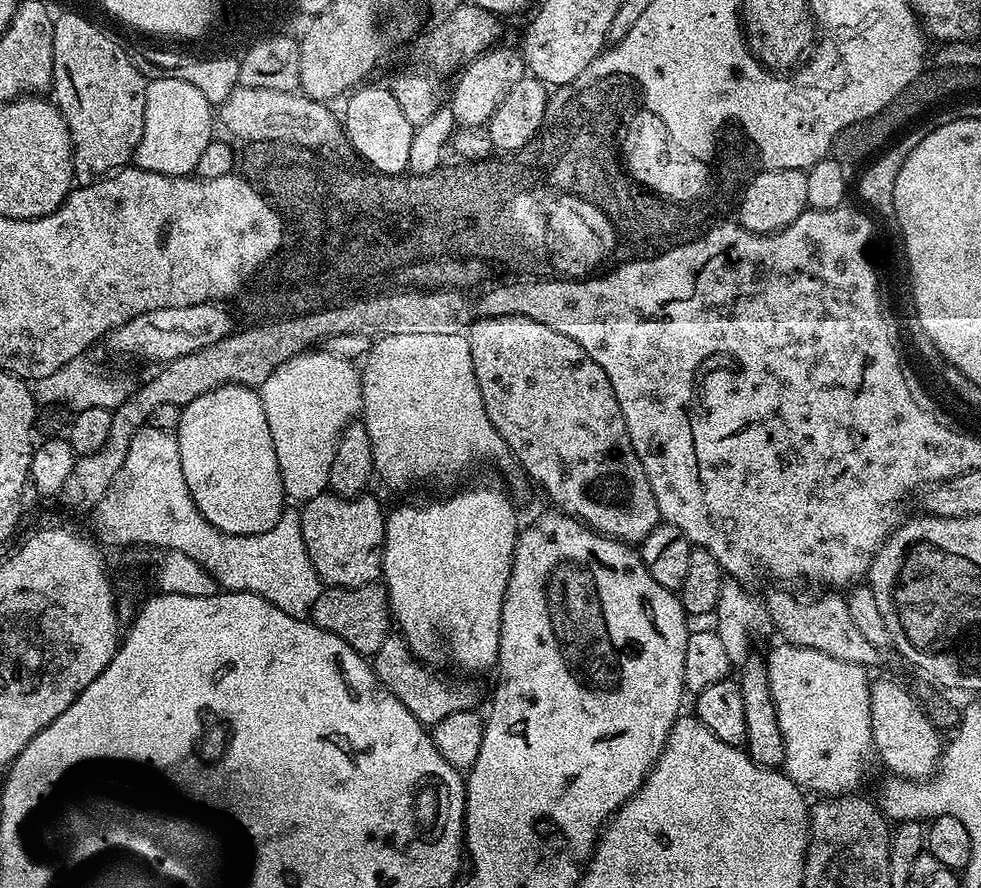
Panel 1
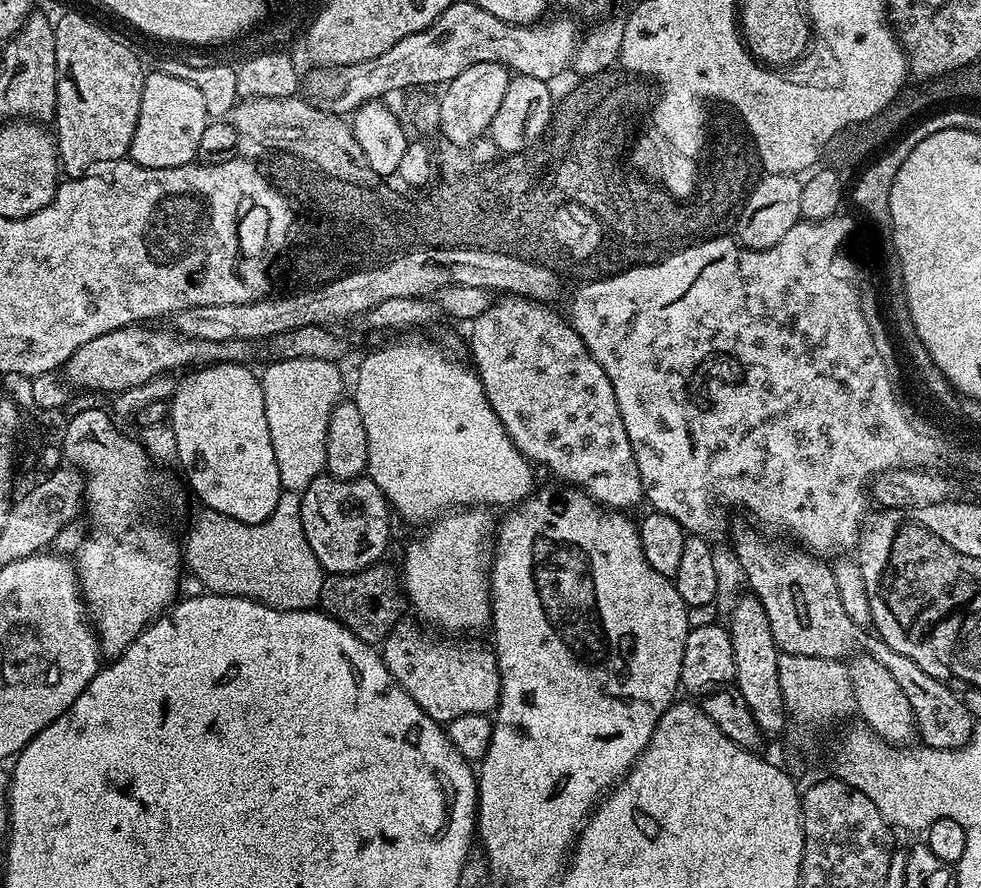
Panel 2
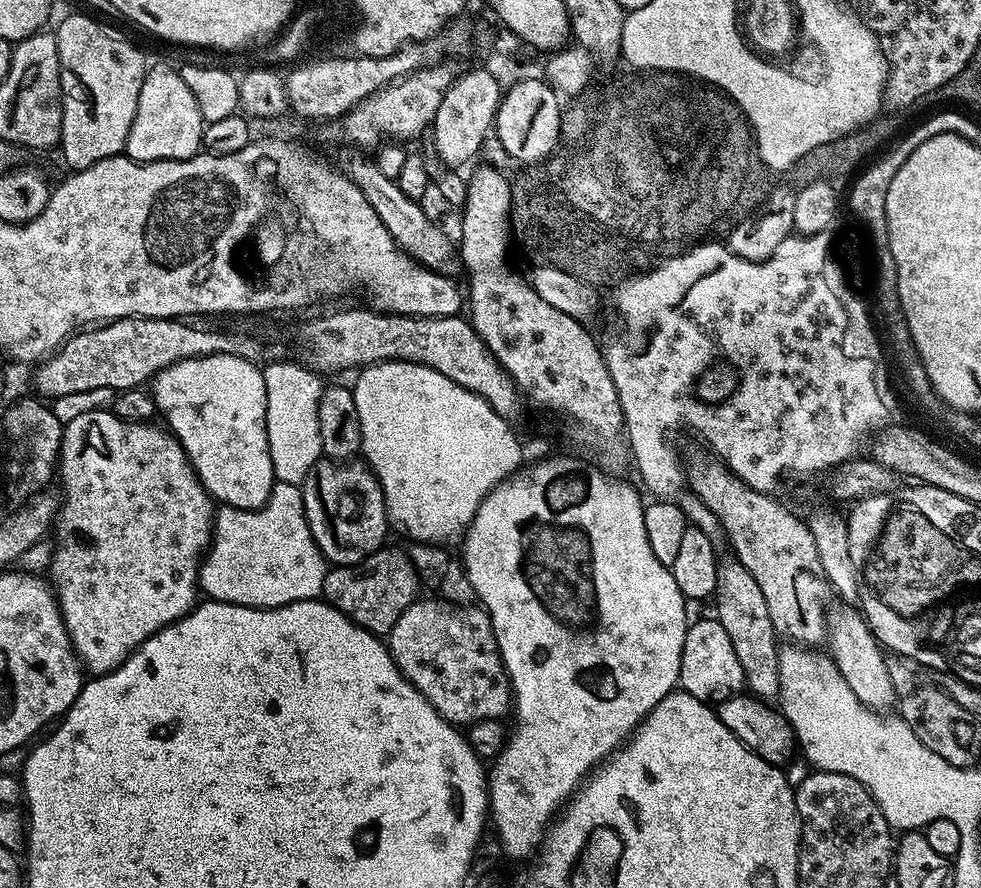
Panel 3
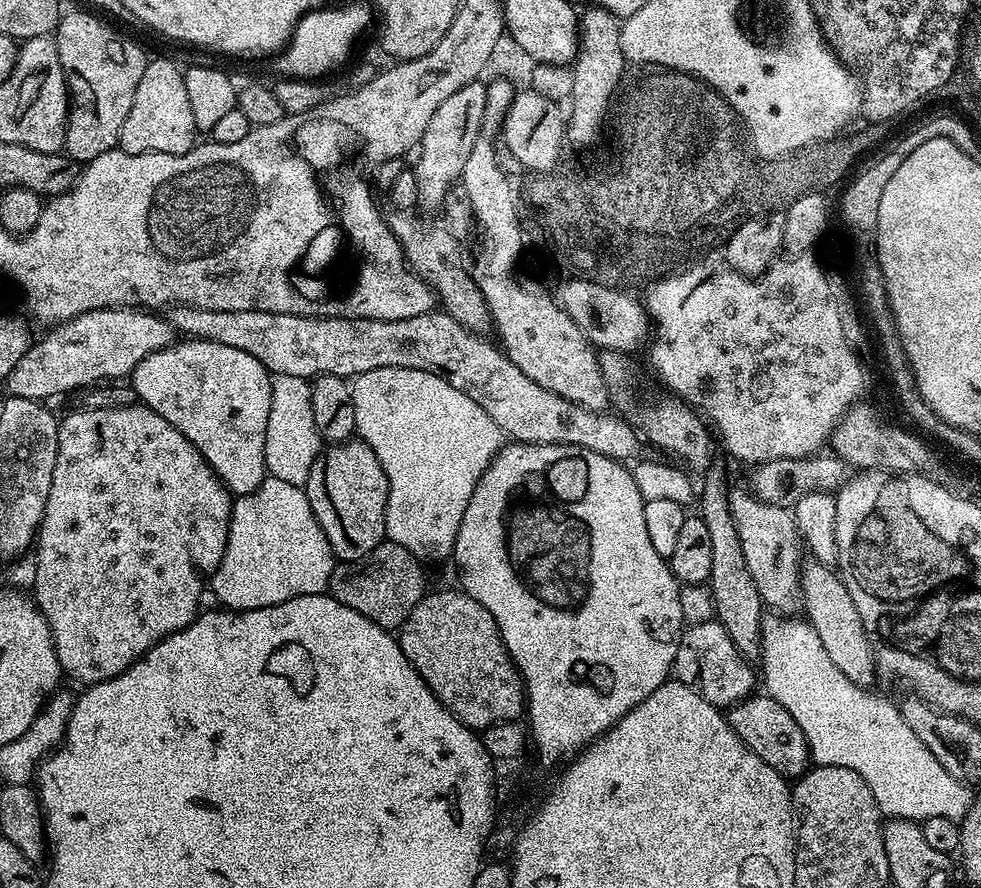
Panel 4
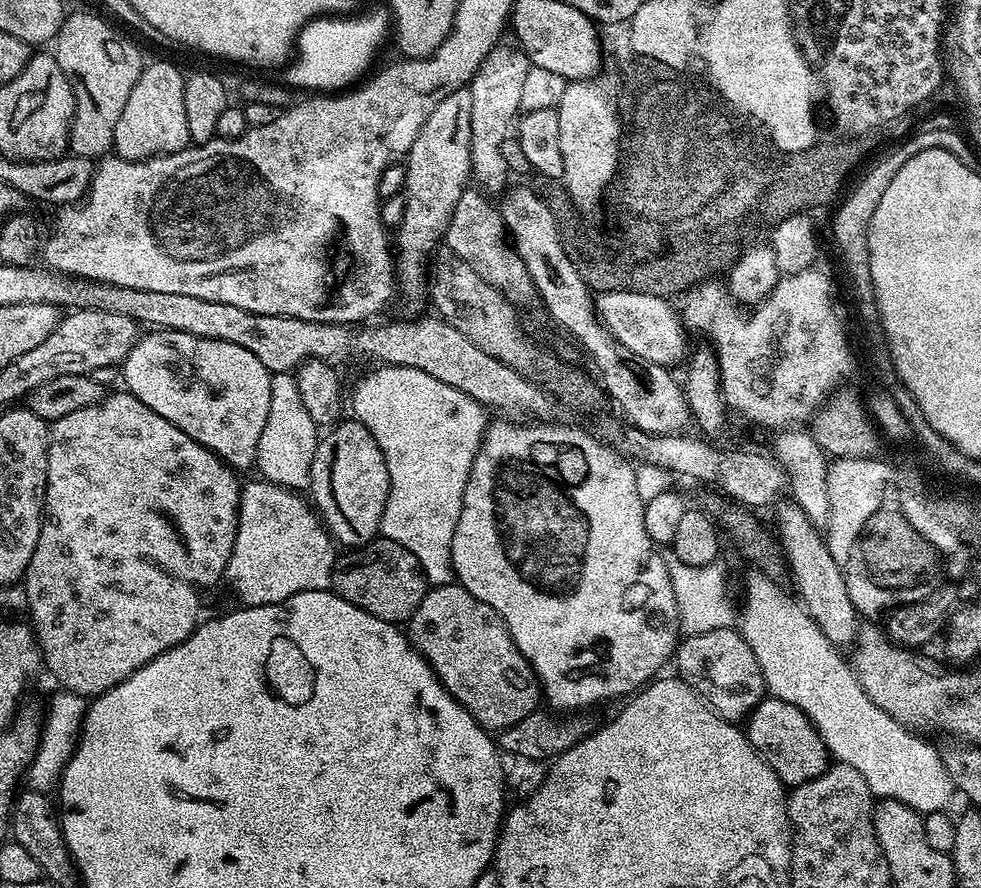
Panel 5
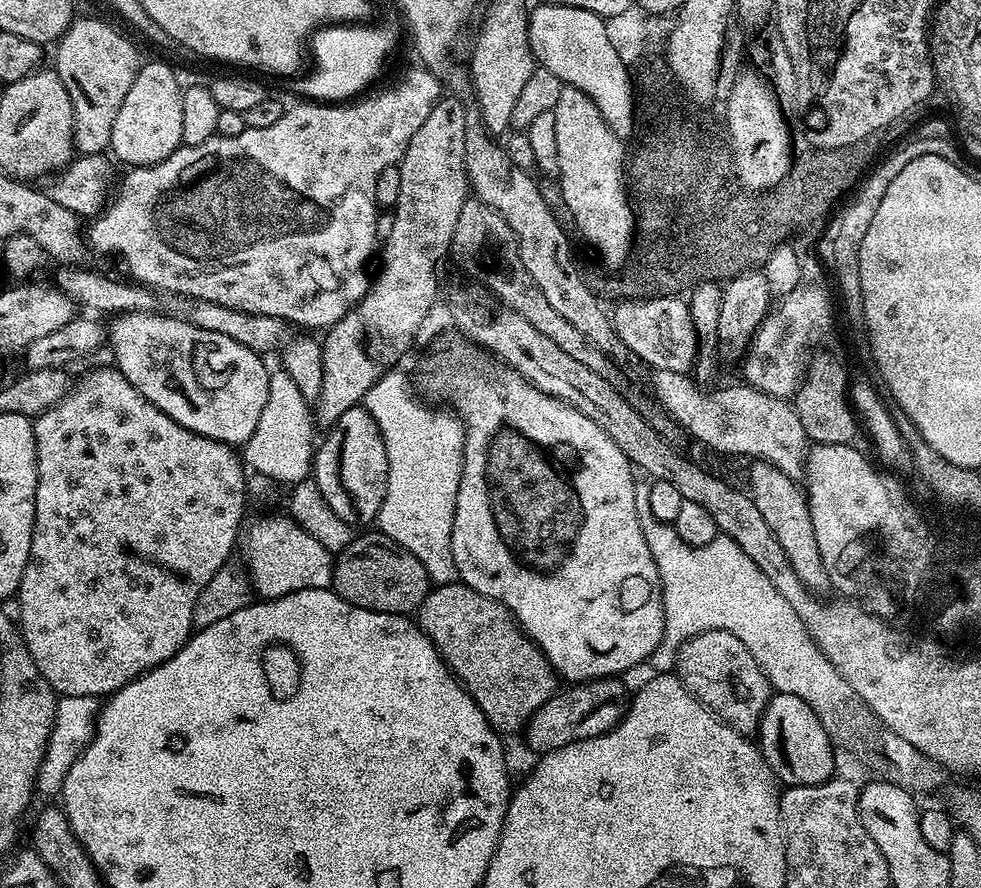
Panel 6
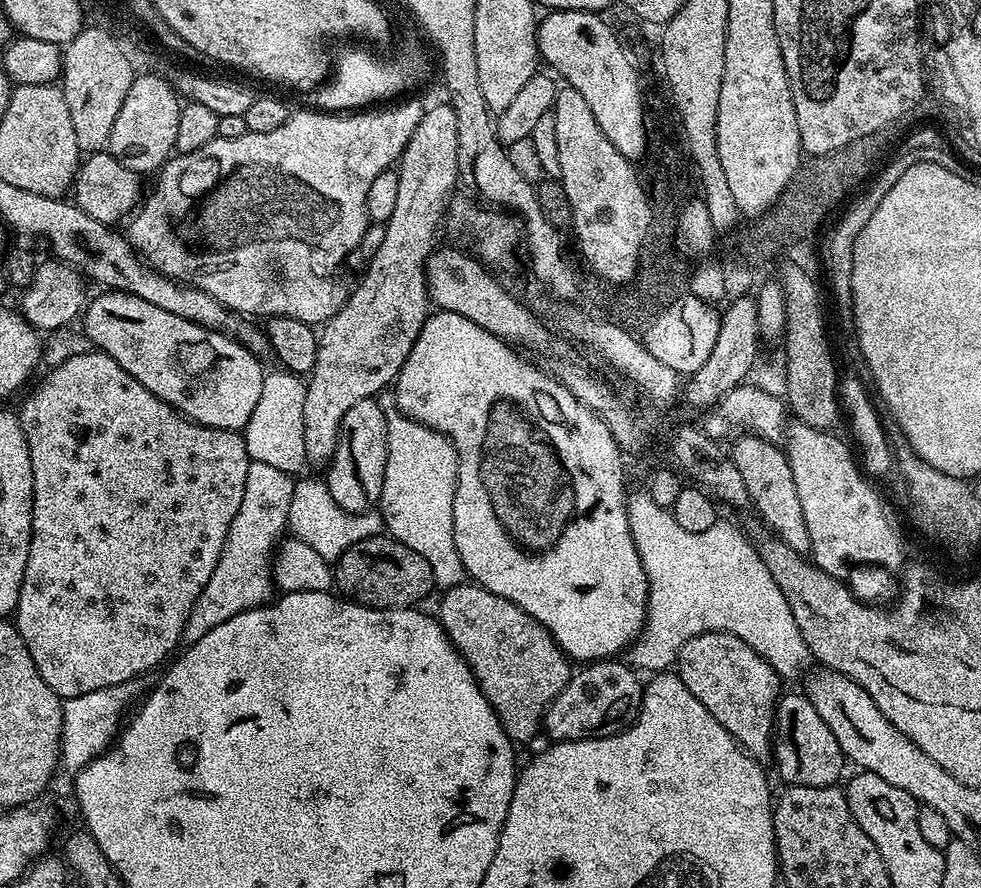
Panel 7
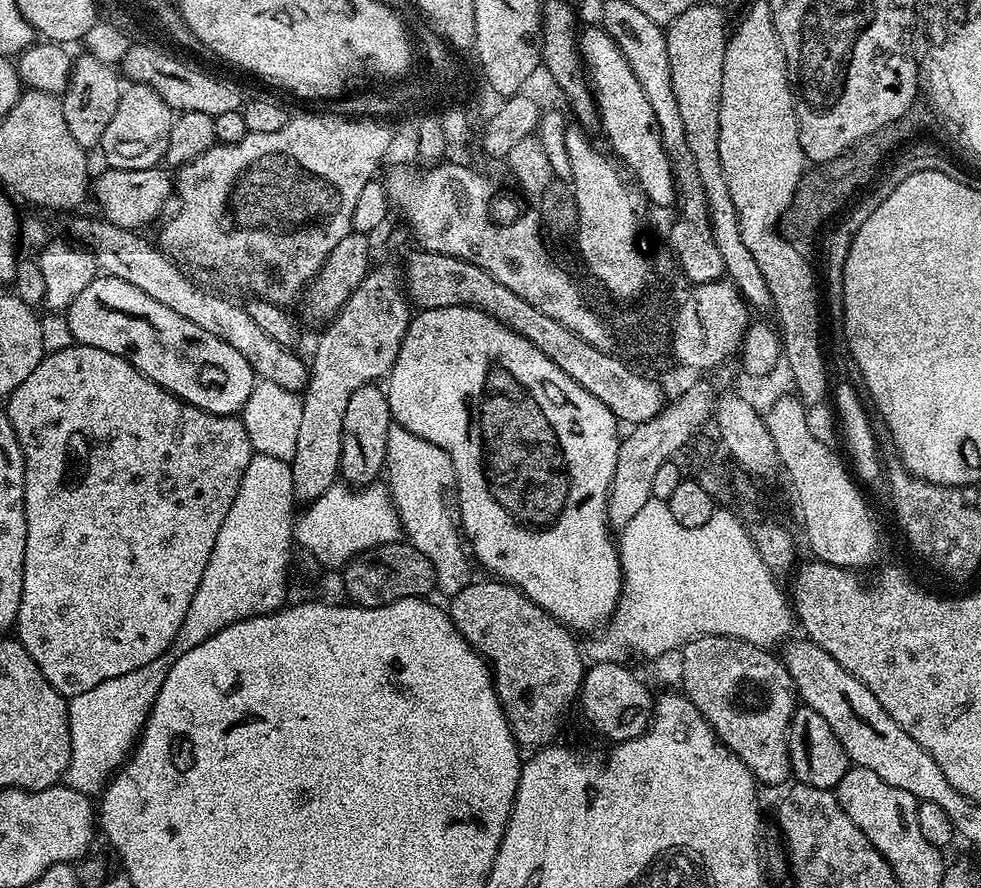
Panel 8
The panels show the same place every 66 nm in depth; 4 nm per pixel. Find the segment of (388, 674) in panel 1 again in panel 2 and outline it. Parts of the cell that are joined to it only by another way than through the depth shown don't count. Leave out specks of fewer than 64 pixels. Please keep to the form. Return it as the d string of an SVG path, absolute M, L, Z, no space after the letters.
M419 623L416 624L396 624L382 645L384 665L400 683L402 690L406 690L406 694L410 694L410 698L414 698L414 702L418 702L418 706L422 706L422 710L426 710L426 714L430 714L430 718L438 722L462 718L462 714L491 713L500 703L500 671L496 665L495 651L491 647L459 648L456 644L443 644L431 636L431 631L425 630Z

